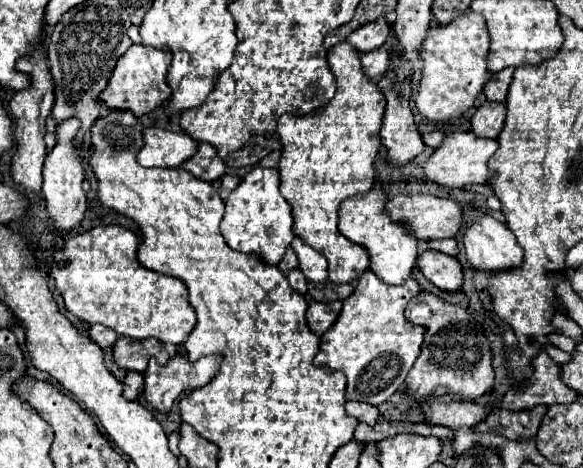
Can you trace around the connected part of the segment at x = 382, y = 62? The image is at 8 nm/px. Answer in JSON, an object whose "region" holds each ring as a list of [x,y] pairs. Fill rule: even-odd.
{"region":[[[390,40],[380,48],[370,50],[368,54],[362,54],[362,66],[370,78],[382,76],[390,66]]]}

